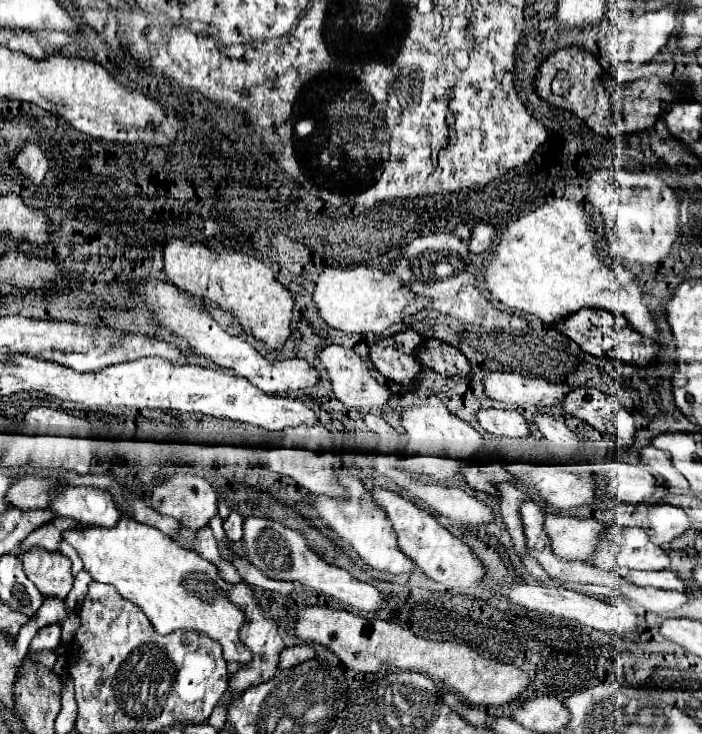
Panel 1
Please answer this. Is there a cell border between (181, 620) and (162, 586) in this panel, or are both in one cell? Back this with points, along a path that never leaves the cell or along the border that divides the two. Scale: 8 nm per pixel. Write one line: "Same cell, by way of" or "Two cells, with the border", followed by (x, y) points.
Same cell, by way of (171, 606)

